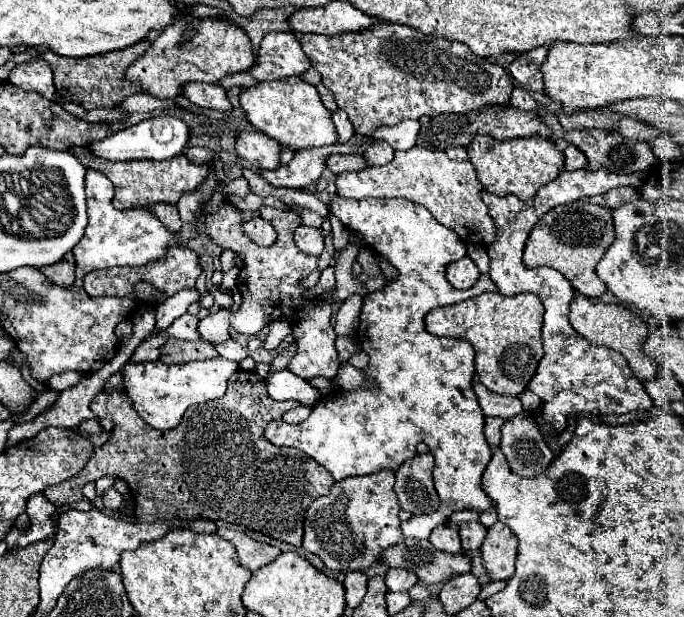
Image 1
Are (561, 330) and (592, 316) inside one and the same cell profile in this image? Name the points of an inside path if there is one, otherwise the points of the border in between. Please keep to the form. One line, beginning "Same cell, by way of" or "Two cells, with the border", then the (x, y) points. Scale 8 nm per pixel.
Two cells, with the border (579, 293), (570, 306), (570, 315), (568, 316), (572, 328), (575, 328), (576, 332), (586, 338), (590, 344), (616, 351), (622, 354), (626, 360)

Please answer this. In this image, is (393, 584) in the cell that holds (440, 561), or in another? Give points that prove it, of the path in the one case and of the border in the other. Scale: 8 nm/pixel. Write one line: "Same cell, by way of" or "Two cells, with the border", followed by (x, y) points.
Two cells, with the border (389, 568), (404, 568), (404, 570), (412, 571), (414, 572), (414, 574), (416, 574), (416, 576), (418, 576), (420, 582)

